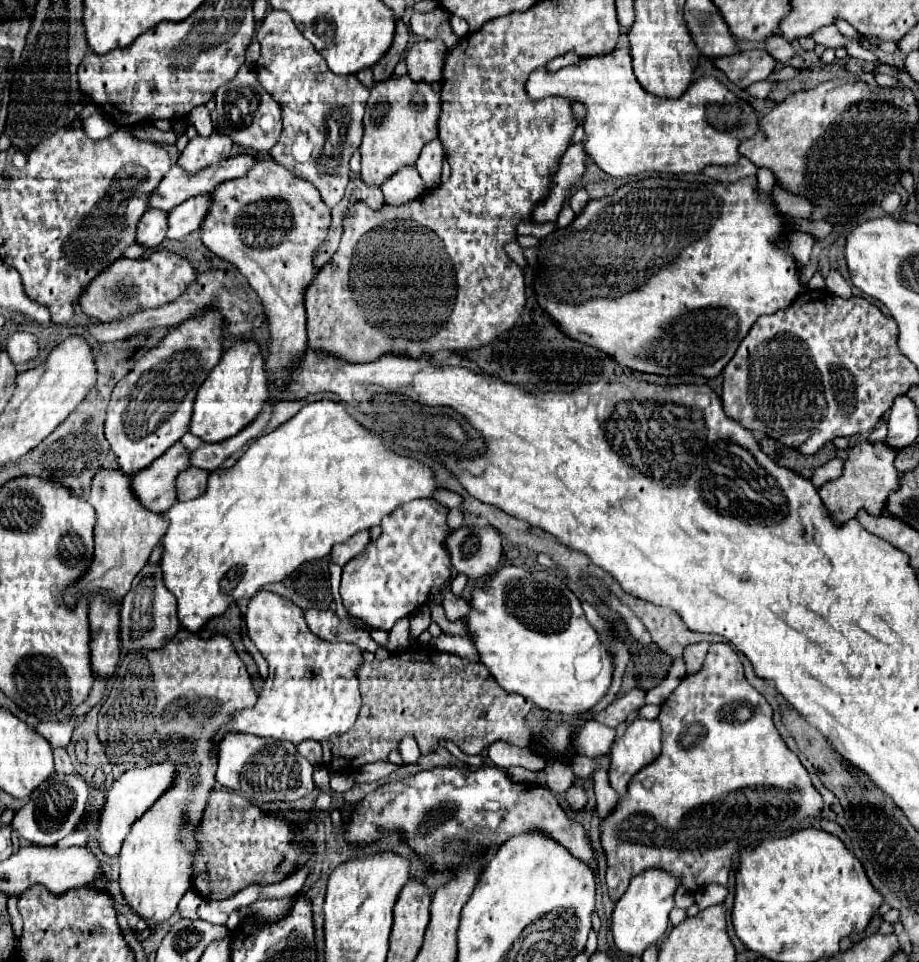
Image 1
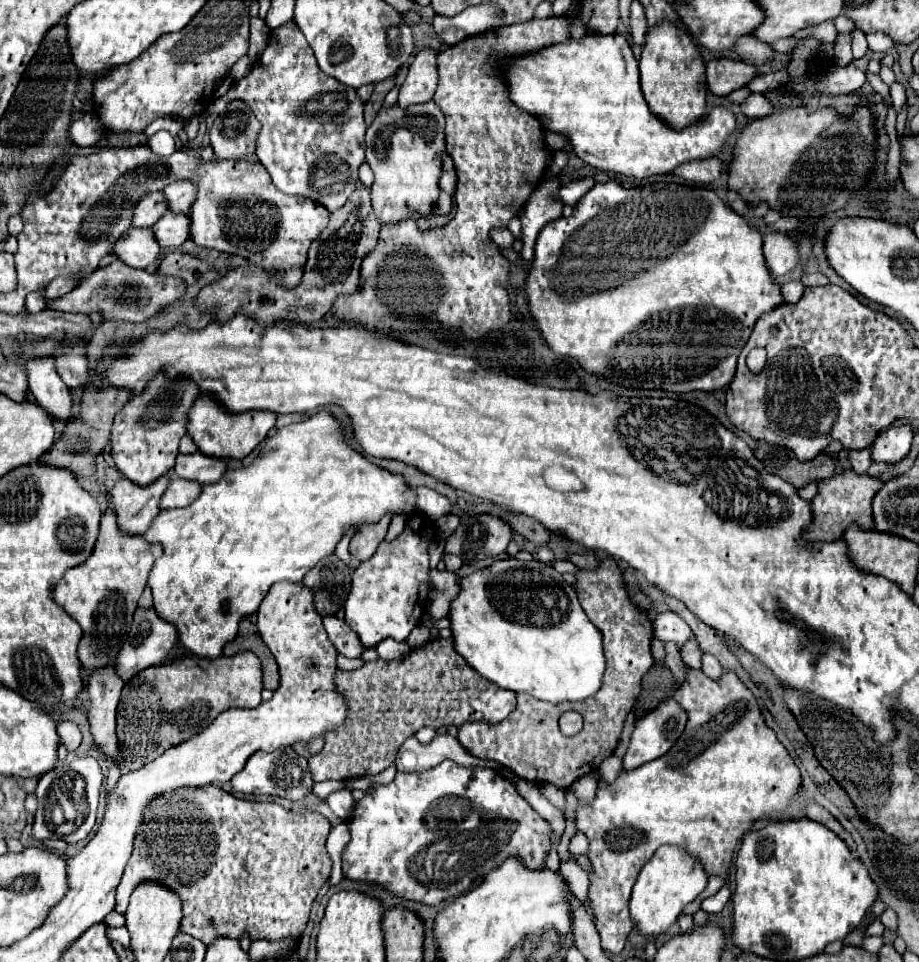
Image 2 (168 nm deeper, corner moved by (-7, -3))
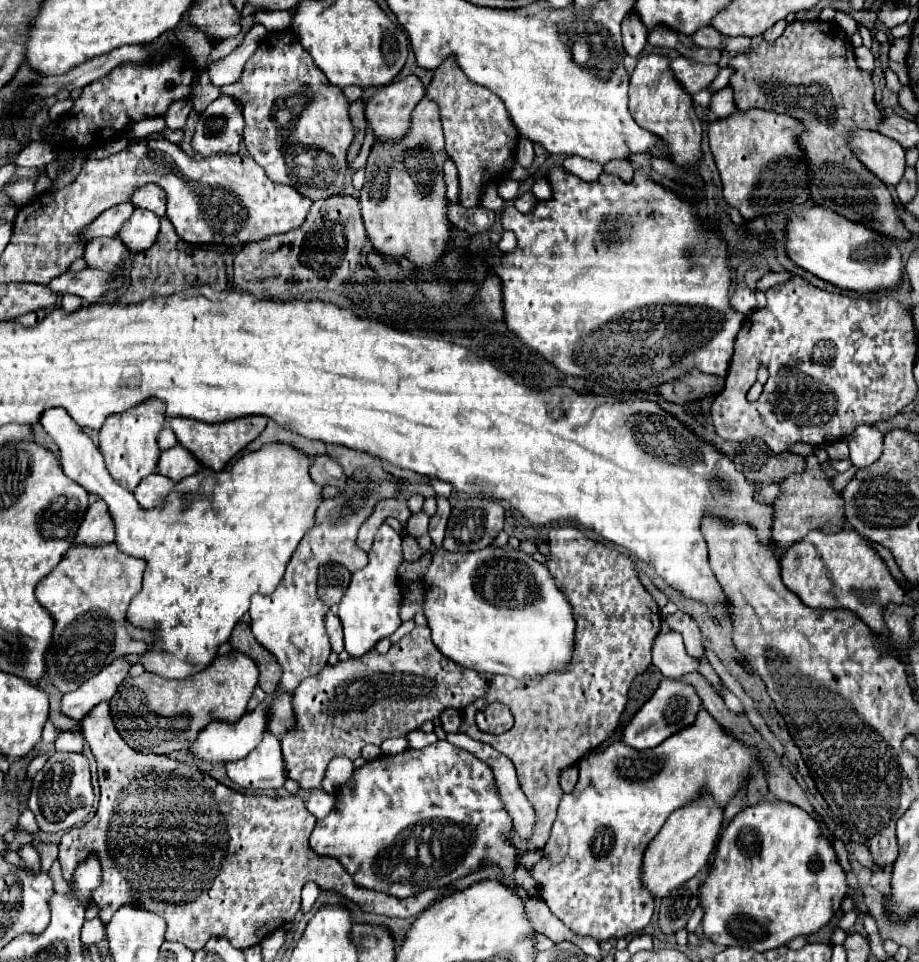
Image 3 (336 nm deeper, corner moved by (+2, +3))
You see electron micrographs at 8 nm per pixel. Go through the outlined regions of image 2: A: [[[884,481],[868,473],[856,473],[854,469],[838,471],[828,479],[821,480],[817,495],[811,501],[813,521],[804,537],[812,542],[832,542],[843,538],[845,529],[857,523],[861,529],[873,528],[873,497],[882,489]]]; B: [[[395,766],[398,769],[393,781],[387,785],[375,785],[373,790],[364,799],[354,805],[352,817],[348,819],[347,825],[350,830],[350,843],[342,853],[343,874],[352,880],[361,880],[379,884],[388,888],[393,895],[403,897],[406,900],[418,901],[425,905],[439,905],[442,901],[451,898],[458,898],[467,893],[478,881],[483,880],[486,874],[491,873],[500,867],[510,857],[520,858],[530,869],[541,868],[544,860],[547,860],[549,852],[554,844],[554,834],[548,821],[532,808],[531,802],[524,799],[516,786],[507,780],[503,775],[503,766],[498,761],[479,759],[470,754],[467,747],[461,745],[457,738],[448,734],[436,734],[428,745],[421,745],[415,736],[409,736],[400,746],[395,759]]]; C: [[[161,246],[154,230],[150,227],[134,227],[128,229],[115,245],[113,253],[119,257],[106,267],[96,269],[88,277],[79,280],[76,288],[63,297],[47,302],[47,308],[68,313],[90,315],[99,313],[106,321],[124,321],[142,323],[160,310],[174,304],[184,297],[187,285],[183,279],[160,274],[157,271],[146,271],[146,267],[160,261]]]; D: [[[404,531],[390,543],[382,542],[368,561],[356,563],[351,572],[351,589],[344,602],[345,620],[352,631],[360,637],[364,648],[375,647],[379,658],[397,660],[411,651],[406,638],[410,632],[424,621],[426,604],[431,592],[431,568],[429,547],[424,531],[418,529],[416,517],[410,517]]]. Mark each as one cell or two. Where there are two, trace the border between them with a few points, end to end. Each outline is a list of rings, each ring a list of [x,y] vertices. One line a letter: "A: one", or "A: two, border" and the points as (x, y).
A: one
B: two, border (398, 772), (420, 772), (444, 760), (451, 760), (461, 767), (487, 767), (502, 772)
C: two, border (118, 260), (130, 266), (145, 269)
D: two, border (405, 640), (397, 640), (388, 636), (375, 648)

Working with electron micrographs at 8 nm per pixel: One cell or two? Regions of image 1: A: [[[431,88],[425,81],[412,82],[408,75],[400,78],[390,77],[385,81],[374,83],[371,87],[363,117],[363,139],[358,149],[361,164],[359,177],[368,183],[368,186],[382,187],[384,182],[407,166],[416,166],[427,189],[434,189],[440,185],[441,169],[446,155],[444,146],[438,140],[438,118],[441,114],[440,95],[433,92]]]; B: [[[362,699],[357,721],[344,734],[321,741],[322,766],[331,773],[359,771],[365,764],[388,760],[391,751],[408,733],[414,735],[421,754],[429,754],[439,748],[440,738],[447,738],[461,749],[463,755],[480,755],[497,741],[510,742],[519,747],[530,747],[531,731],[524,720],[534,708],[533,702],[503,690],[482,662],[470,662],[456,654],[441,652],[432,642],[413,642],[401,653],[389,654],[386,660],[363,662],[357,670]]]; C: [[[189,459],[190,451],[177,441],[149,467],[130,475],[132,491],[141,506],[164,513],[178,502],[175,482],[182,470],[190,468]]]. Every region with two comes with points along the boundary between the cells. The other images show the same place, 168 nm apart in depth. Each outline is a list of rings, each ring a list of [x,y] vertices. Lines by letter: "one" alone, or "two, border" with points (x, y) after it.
A: two, border (437, 139), (429, 141), (422, 148), (416, 159), (416, 165)
B: one
C: one

